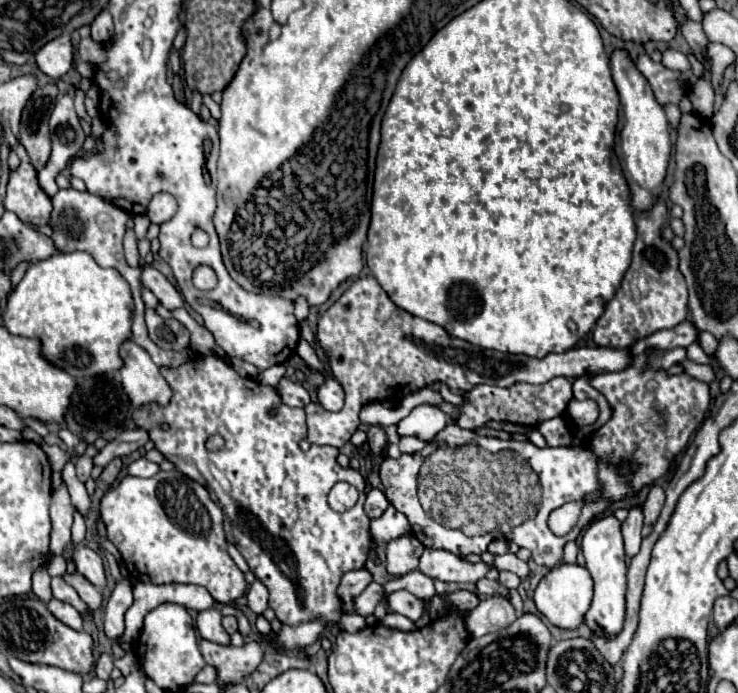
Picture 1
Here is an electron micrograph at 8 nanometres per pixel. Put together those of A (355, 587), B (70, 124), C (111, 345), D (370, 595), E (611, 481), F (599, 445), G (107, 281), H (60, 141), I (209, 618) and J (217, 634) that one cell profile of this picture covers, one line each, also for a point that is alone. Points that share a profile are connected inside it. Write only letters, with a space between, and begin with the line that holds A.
A
B H
C G
D
E F
I J

